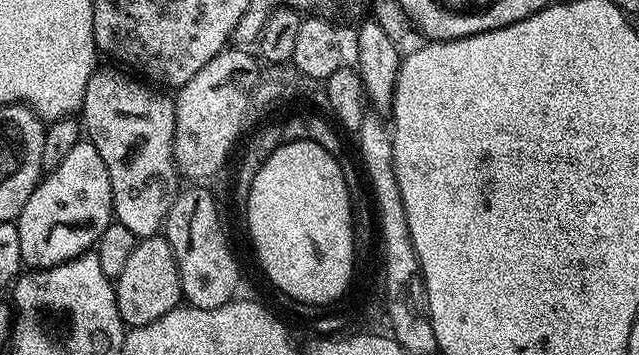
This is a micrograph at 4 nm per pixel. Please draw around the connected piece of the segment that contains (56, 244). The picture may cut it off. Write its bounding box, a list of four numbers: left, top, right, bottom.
[16,138,114,270]

